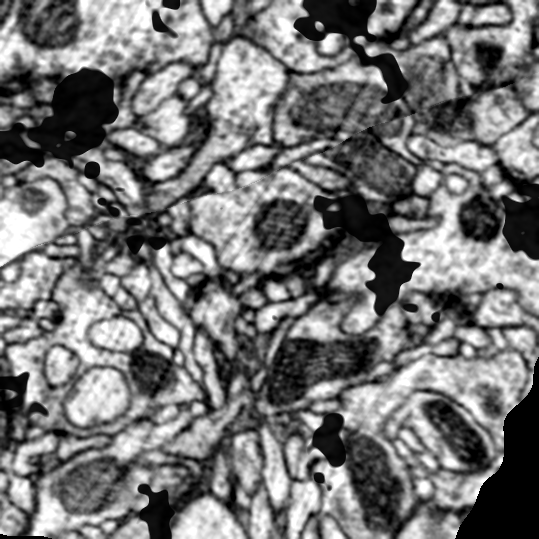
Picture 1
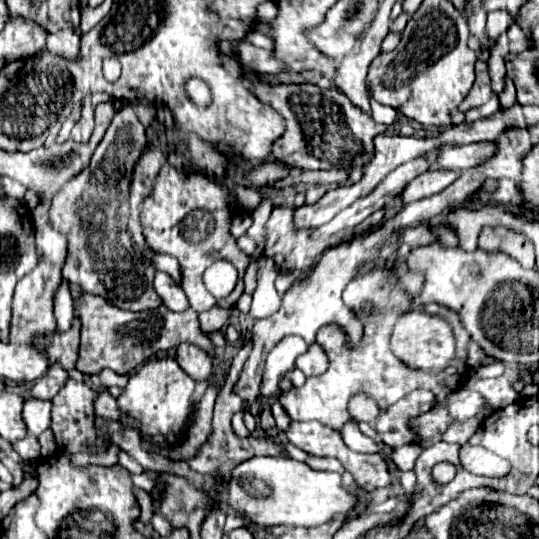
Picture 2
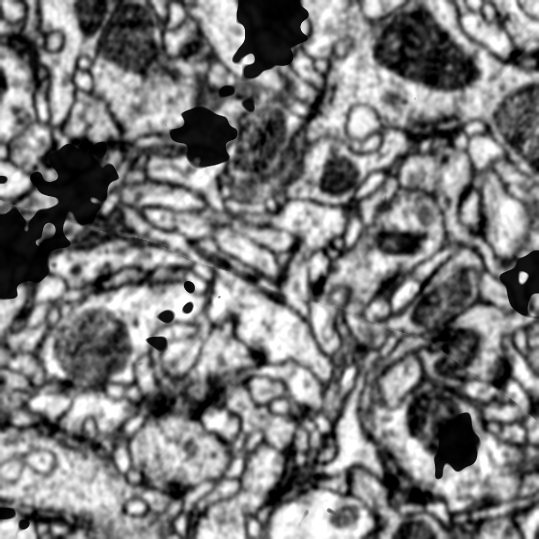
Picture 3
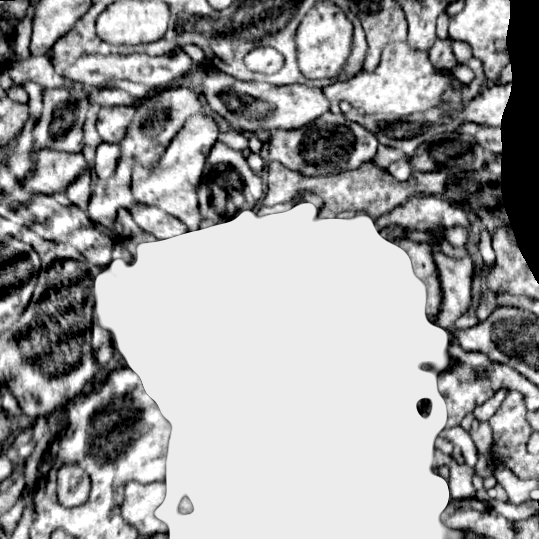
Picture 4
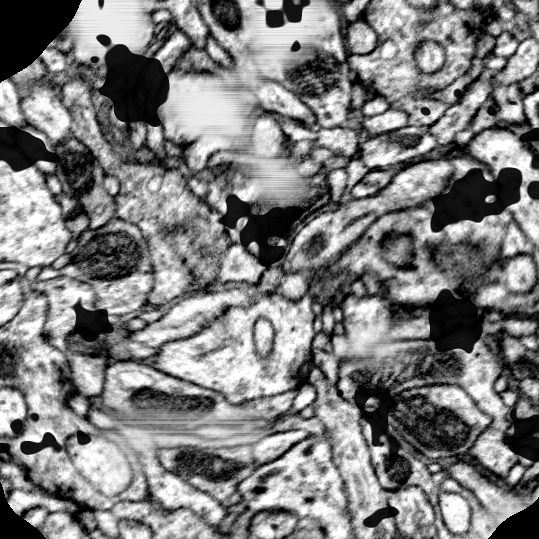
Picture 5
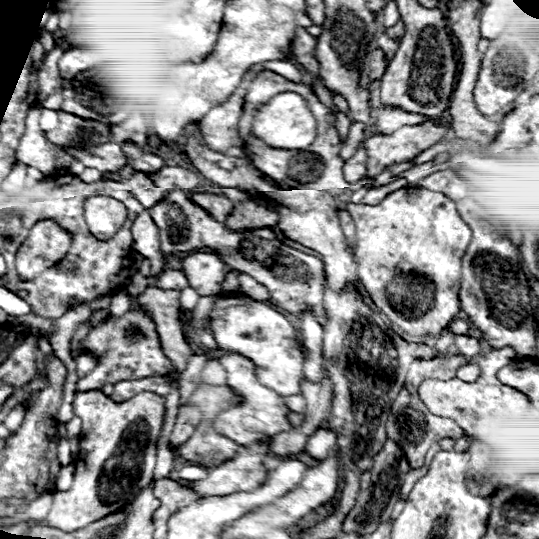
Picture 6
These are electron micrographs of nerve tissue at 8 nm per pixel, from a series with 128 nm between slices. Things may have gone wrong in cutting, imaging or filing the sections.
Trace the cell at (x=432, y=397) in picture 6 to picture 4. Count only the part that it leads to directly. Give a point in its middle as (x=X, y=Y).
(x=291, y=109)

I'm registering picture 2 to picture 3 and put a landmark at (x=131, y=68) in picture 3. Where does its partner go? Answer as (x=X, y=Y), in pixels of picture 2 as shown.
(x=437, y=57)

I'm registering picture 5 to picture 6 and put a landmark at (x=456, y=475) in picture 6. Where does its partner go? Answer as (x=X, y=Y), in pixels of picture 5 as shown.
(x=23, y=270)

